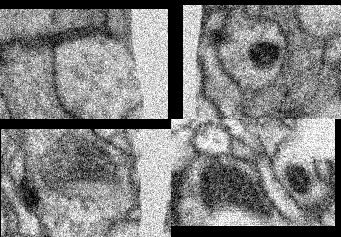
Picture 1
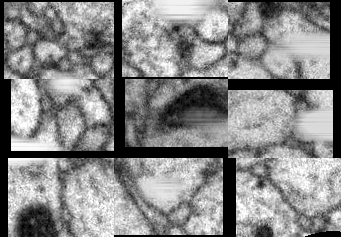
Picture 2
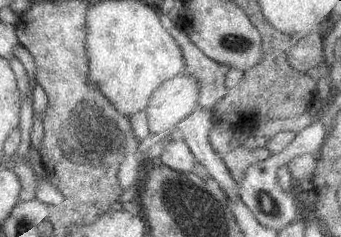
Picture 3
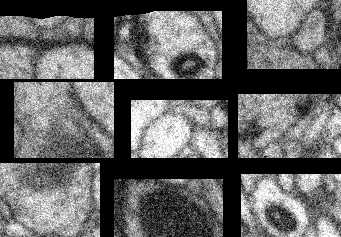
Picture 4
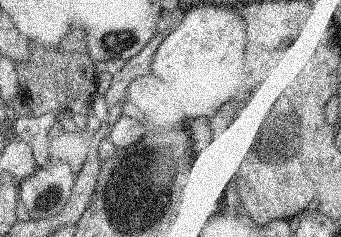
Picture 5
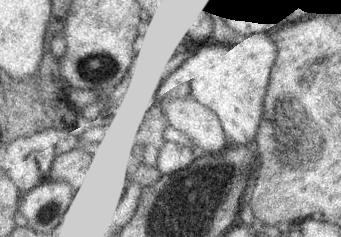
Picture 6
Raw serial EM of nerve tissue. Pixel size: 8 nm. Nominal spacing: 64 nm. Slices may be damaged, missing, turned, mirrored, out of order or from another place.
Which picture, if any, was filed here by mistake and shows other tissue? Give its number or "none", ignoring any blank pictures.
2

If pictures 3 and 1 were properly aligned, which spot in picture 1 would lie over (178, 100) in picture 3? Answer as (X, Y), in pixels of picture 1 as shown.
(205, 118)

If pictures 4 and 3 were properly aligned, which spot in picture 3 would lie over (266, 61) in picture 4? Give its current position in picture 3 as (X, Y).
(261, 77)

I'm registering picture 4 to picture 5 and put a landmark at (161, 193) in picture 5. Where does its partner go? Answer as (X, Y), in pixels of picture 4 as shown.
(147, 230)

